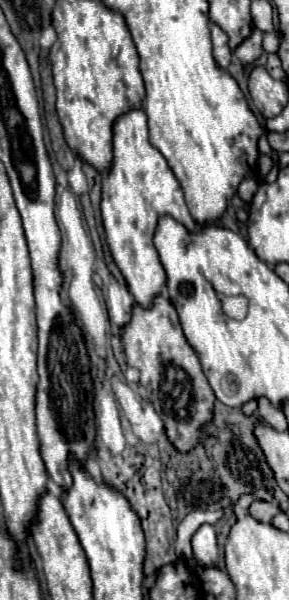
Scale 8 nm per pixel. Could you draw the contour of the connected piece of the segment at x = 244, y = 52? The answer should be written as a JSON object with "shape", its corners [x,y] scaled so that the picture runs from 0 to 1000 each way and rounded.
{"shape":[[[882,47],[875,57],[869,57],[848,70],[834,70],[834,73],[813,80],[813,87],[806,87],[813,100],[827,100],[834,107],[869,107],[869,103],[882,103],[882,100],[910,90],[903,63],[910,63],[910,53]]]}

